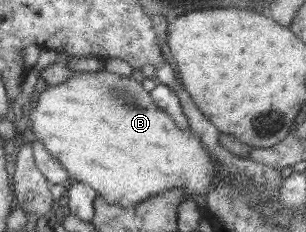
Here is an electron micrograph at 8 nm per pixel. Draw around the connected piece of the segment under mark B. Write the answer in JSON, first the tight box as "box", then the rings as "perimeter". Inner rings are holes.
{"box":[27,69,217,207],"perimeter":[[[105,69],[74,72],[59,85],[47,85],[33,103],[28,110],[27,124],[31,125],[35,139],[41,141],[49,155],[65,169],[68,183],[89,185],[97,197],[110,205],[133,207],[165,189],[179,189],[183,199],[195,201],[198,197],[205,198],[213,181],[217,181],[215,161],[209,158],[197,135],[177,128],[171,117],[153,103],[141,83],[130,76],[119,76]]]}

